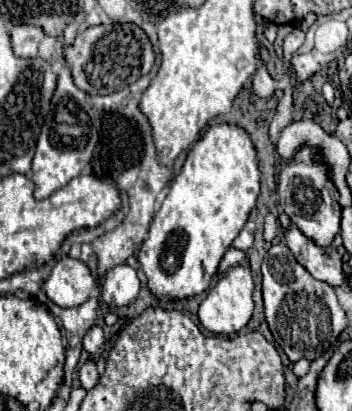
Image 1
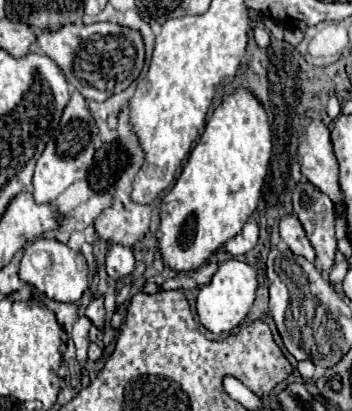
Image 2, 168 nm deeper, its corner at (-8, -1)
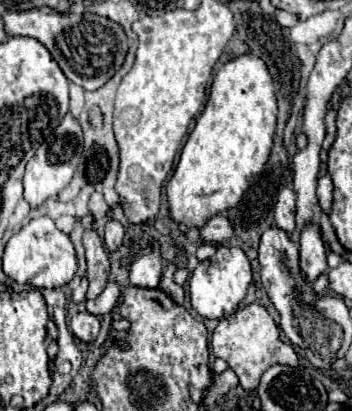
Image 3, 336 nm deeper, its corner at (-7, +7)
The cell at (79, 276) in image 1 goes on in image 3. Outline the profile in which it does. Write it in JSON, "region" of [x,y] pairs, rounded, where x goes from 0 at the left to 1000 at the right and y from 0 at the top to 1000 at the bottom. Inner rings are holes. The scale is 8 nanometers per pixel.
{"region":[[[134,526],[99,530],[37,569],[14,599],[9,662],[48,691],[82,691],[99,701],[168,701],[185,696],[219,662],[213,603],[190,569],[179,569],[156,540]]]}

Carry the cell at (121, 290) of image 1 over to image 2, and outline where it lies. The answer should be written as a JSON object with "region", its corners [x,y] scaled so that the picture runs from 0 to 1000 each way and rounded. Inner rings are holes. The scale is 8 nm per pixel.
{"region":[[[313,599],[307,623],[301,623],[301,662],[313,676],[330,686],[364,681],[386,657],[386,633],[369,603],[358,599]]]}

